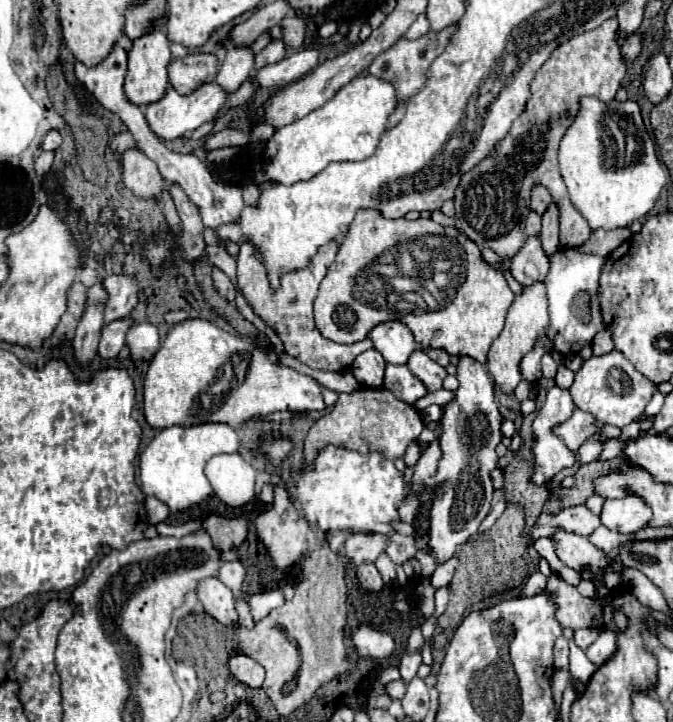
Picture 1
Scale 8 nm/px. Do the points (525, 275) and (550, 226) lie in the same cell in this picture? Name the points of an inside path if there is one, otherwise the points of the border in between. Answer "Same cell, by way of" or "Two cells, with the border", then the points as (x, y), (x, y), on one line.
Two cells, with the border (539, 237), (543, 250), (550, 259)

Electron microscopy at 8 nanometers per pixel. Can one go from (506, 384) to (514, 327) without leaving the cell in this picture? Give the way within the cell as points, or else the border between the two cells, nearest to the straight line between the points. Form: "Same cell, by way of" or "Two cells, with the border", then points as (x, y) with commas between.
Same cell, by way of (513, 356)

